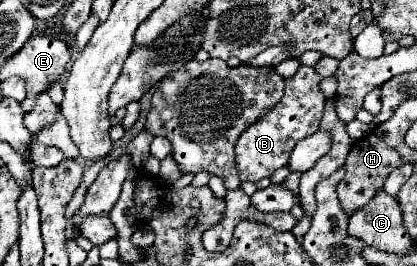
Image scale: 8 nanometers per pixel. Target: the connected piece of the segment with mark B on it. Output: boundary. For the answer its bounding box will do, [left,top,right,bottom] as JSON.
[236,66,324,182]

